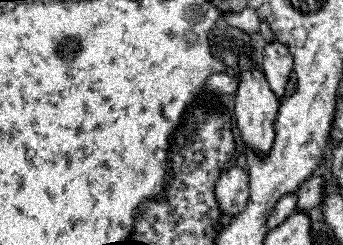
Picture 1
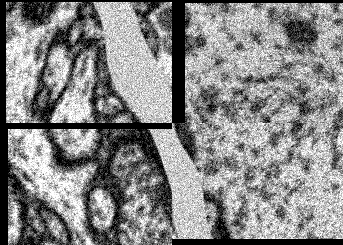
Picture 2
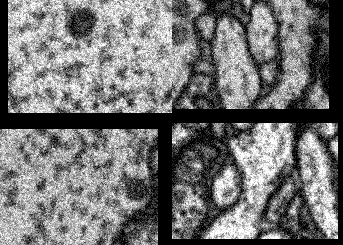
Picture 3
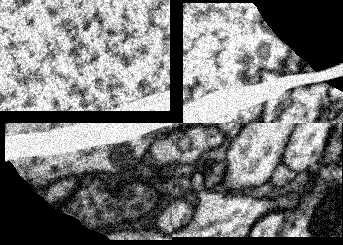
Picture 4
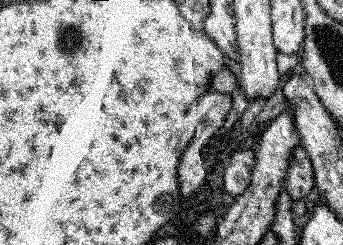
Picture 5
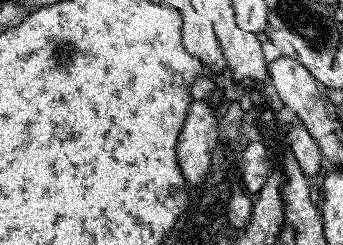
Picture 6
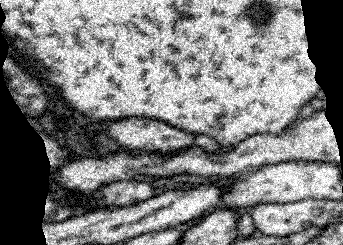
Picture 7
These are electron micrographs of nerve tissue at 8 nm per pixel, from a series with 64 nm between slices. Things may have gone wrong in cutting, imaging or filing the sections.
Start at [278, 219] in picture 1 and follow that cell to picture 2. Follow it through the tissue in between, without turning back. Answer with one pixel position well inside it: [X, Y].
[55, 229]

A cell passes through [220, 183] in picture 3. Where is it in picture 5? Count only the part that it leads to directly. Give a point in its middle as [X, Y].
[238, 171]

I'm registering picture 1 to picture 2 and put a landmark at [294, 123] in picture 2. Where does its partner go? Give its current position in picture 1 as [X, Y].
[73, 151]

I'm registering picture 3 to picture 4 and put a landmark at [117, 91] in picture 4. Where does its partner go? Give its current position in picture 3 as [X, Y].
[118, 156]

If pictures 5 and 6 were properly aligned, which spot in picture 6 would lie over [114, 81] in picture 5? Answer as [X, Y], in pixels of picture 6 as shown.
[105, 85]

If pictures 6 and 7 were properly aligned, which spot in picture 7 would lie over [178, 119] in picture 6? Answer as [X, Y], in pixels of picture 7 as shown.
[179, 121]

